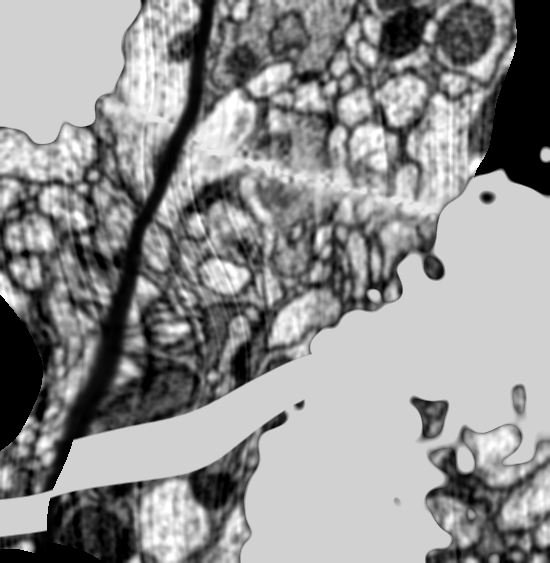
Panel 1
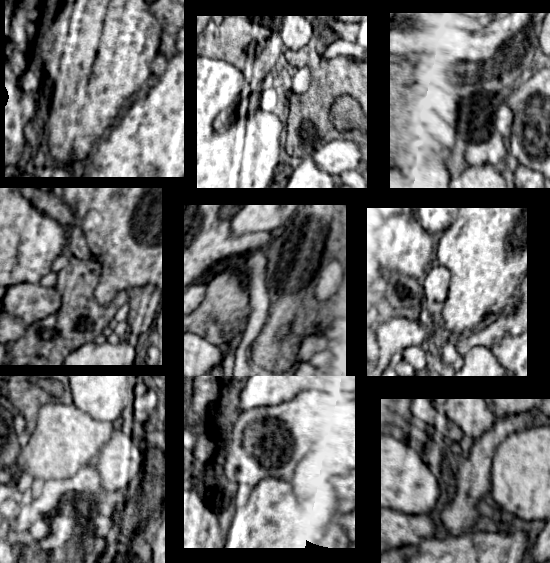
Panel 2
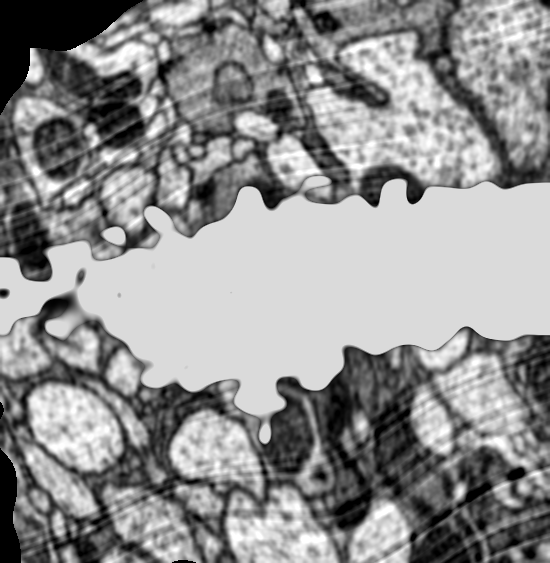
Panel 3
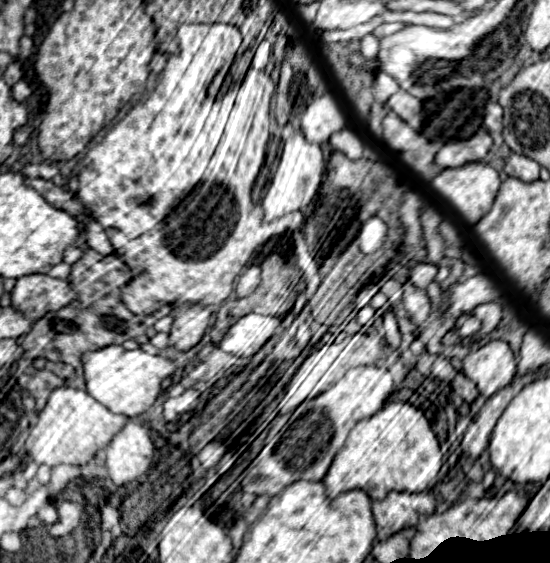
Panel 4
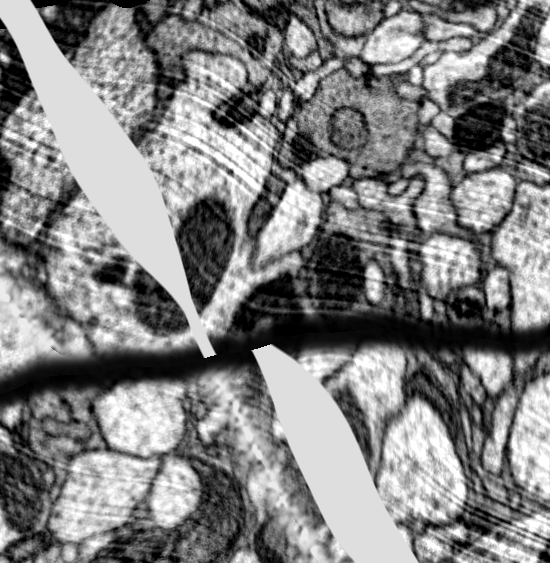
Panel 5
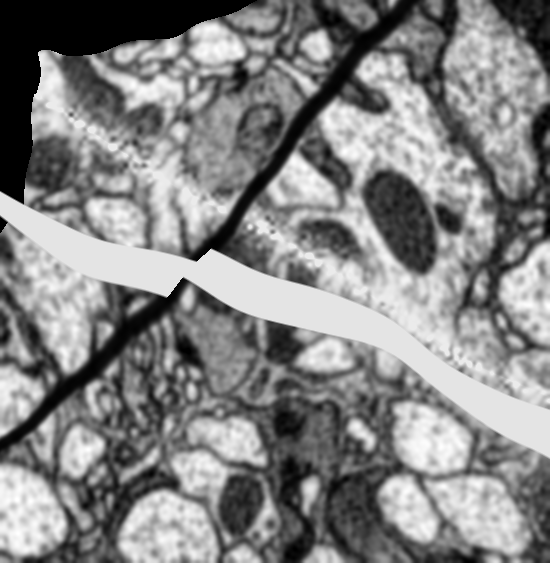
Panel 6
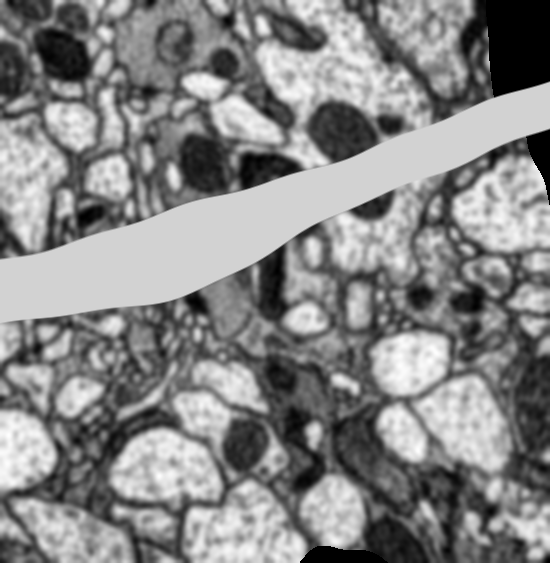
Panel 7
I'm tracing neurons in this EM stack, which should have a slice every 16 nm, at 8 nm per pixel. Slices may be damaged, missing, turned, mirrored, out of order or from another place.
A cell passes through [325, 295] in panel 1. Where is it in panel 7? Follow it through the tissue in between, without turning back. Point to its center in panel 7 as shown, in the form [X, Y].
[235, 383]

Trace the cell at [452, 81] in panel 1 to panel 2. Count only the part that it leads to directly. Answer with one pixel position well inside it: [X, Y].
[532, 183]

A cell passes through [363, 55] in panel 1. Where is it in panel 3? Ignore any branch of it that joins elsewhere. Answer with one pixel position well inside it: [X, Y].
[152, 132]

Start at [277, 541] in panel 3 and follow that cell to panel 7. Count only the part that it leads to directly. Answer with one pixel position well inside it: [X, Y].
[246, 539]

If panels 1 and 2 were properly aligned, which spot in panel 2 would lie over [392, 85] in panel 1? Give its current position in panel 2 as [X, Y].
[471, 176]

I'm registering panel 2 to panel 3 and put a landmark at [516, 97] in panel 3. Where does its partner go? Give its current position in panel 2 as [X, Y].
[88, 95]

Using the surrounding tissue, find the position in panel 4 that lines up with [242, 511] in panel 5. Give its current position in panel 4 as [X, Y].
[188, 476]

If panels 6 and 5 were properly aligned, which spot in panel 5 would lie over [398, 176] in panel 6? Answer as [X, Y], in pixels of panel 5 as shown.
[206, 202]

